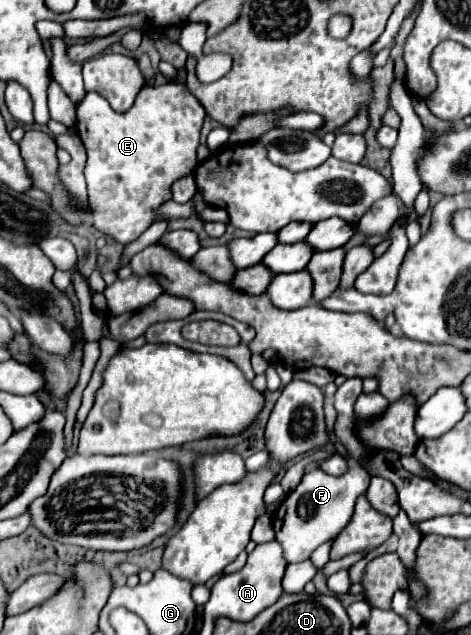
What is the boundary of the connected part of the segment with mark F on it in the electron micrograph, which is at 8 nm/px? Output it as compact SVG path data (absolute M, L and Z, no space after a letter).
M329 401L324 405L325 420L327 432L330 442L336 449L336 453L347 458L347 473L333 477L323 473L321 469L313 469L307 471L301 479L301 483L287 495L287 499L283 501L283 505L273 513L273 529L277 535L277 541L281 543L285 557L289 563L299 563L311 557L311 553L323 545L325 541L333 539L335 535L339 535L339 531L349 523L351 515L353 515L353 507L359 495L363 495L369 487L369 473L347 453L345 447L337 441L334 430L332 429L332 421L336 420L337 412L333 404Z

